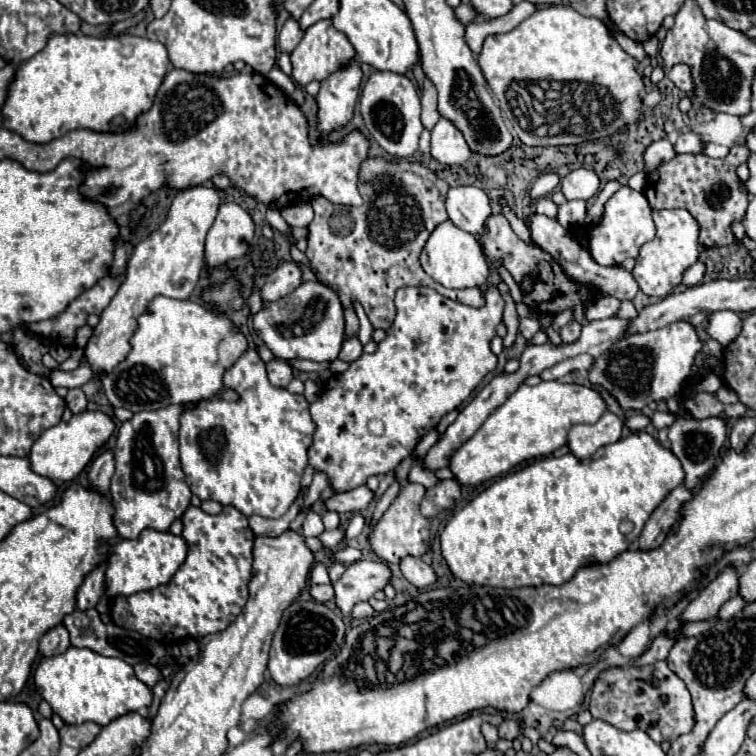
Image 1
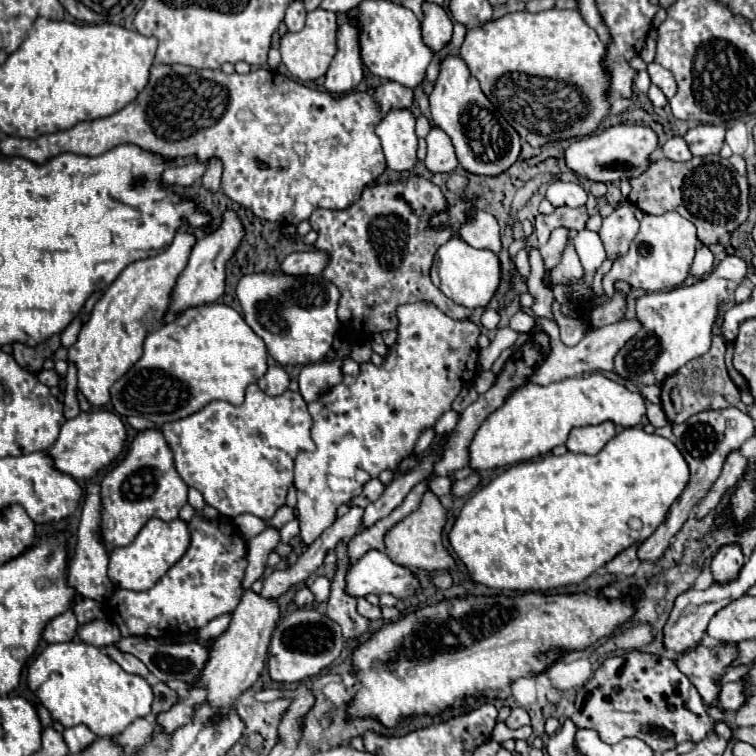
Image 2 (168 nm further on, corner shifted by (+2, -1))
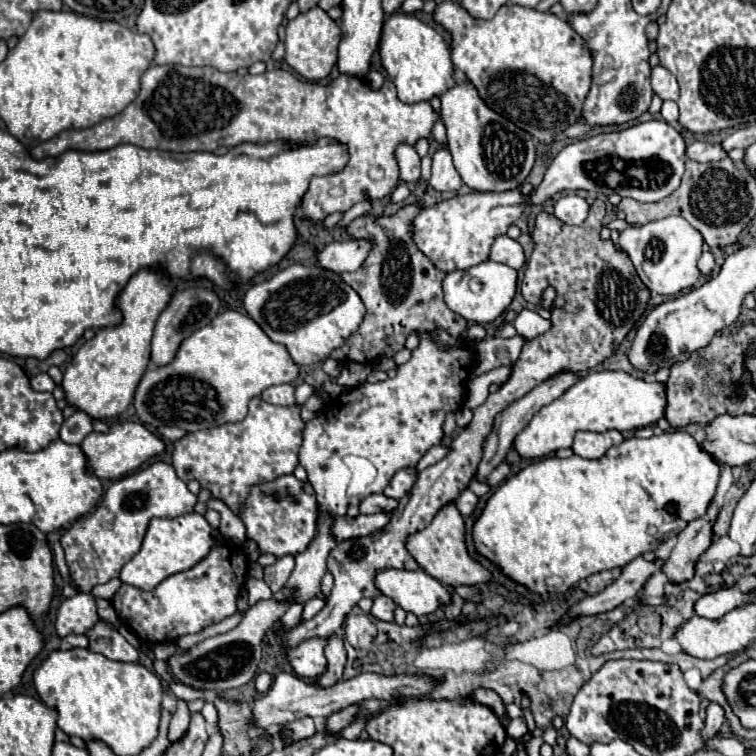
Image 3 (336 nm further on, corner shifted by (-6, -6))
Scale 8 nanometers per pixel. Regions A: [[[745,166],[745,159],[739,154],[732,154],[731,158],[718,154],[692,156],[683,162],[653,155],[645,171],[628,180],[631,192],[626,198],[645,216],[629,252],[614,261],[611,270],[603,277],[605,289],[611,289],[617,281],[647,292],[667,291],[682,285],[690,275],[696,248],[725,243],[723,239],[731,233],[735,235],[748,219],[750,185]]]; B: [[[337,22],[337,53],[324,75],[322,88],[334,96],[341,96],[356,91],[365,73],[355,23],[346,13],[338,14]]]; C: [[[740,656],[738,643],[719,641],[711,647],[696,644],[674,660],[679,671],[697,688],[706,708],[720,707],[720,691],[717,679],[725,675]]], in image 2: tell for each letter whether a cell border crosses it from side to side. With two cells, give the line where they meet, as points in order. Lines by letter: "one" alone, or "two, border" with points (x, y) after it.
A: two, border (645, 214), (661, 214), (667, 210), (676, 210), (695, 227), (699, 244)
B: one
C: one

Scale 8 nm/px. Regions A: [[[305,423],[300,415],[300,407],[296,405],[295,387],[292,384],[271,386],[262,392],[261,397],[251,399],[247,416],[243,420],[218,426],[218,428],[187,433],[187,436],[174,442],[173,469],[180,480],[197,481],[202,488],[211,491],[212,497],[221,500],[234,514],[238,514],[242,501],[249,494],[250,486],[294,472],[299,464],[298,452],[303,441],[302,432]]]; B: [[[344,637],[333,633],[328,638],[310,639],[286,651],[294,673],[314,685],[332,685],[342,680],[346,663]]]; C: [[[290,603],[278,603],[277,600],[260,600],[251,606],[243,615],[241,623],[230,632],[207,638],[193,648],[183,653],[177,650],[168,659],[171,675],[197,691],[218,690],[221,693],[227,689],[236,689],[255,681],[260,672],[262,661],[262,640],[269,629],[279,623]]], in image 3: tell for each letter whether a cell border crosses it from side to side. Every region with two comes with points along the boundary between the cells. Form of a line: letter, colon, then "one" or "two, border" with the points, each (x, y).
A: two, border (259, 397), (276, 405), (295, 405)
B: two, border (326, 638), (323, 650), (324, 658), (327, 661), (326, 669), (311, 681)
C: one

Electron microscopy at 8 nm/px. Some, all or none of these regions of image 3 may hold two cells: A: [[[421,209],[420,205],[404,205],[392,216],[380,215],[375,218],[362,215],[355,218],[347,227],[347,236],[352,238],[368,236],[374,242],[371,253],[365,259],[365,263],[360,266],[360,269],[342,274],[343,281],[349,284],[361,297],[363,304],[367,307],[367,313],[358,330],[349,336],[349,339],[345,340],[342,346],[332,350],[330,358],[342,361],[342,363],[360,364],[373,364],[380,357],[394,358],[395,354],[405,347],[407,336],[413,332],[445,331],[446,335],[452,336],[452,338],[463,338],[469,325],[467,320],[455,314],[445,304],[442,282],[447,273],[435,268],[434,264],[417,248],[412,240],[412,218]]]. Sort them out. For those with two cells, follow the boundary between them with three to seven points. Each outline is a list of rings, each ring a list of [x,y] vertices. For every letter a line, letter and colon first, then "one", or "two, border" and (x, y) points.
A: one

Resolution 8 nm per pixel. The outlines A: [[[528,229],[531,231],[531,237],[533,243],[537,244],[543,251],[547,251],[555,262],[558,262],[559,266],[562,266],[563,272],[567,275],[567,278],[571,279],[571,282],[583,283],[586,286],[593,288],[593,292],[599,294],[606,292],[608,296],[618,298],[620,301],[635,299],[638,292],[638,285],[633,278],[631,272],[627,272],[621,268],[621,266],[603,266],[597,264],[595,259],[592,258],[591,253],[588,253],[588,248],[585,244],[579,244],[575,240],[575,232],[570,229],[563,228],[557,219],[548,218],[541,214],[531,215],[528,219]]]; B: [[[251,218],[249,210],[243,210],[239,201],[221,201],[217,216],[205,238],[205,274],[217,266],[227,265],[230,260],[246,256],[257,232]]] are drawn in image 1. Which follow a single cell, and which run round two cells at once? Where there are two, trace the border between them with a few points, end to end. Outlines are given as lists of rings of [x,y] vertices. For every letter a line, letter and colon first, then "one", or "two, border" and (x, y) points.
A: one
B: one

